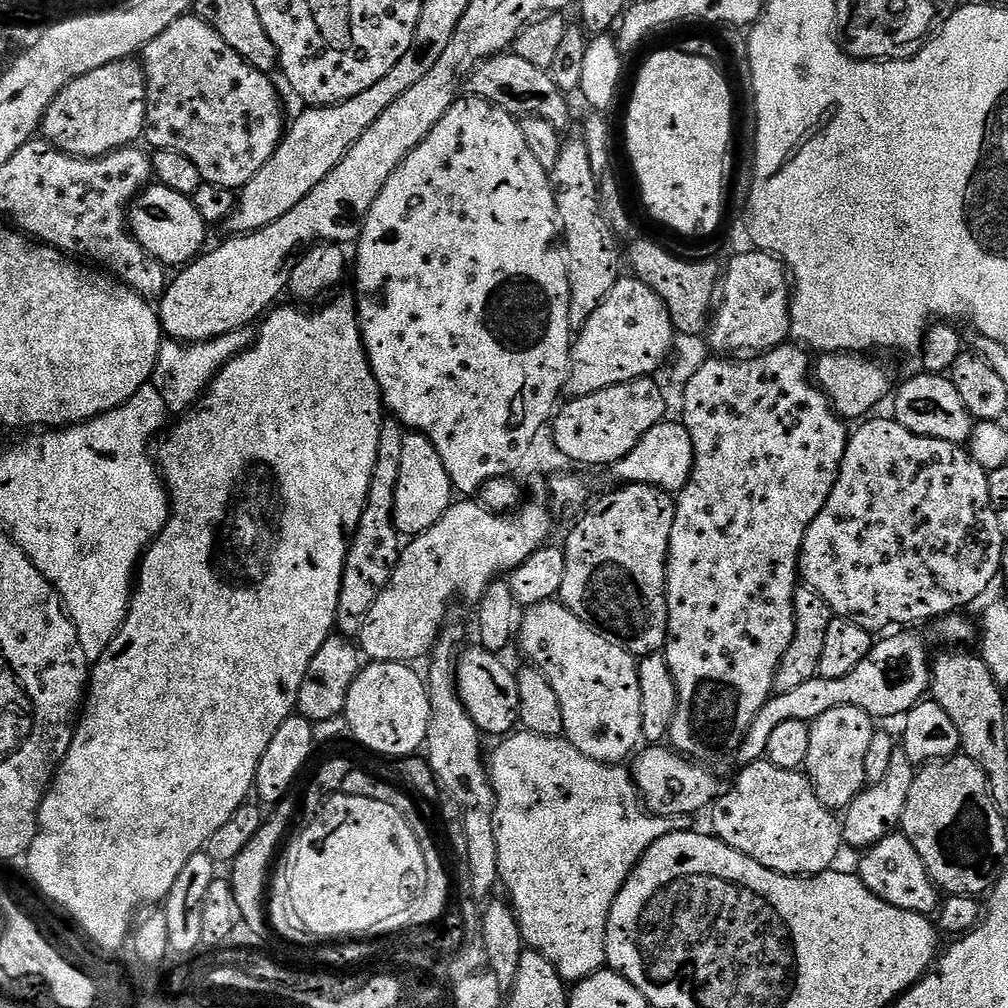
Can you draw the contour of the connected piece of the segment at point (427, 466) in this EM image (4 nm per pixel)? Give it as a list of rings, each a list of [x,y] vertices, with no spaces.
[[[407,431],[402,444],[402,467],[398,469],[398,490],[394,492],[394,522],[401,537],[421,536],[454,503],[454,489],[442,457],[434,444],[420,432]]]

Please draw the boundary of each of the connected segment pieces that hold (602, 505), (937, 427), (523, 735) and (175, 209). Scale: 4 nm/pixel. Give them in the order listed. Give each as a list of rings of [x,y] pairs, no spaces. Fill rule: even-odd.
[[[624,484],[617,492],[602,497],[596,505],[594,504],[577,519],[581,520],[573,526],[568,541],[563,541],[566,575],[562,578],[559,603],[565,604],[578,618],[582,618],[582,622],[586,622],[591,628],[603,632],[608,639],[622,645],[631,656],[639,658],[659,653],[668,640],[668,547],[670,546],[670,530],[674,530],[676,521],[676,500],[673,493],[664,492],[661,488],[655,488],[649,484]]]
[[[921,371],[919,375],[910,377],[901,388],[899,385],[895,389],[896,412],[894,412],[894,419],[902,426],[906,426],[906,430],[919,436],[938,438],[942,442],[961,446],[967,445],[972,438],[974,421],[966,410],[952,379],[944,374],[932,375],[926,371]]]
[[[523,730],[513,731],[503,737],[500,744],[490,752],[490,783],[496,792],[496,837],[498,838],[498,870],[499,883],[508,891],[507,899],[516,913],[516,921],[525,945],[529,949],[541,952],[555,966],[558,974],[566,982],[579,982],[601,971],[606,964],[606,926],[610,918],[610,910],[614,906],[614,898],[622,890],[628,876],[636,868],[636,864],[646,854],[650,845],[672,832],[683,832],[686,820],[683,816],[654,816],[644,807],[636,783],[632,781],[631,771],[627,767],[614,764],[603,764],[594,758],[586,758],[582,750],[578,750],[566,738],[559,736],[539,736]]]
[[[155,182],[149,183],[133,201],[129,213],[129,227],[141,246],[165,266],[192,263],[205,251],[204,239],[210,232],[209,225],[205,224],[202,214],[198,214],[190,196],[183,196],[178,194],[178,190],[170,190]]]

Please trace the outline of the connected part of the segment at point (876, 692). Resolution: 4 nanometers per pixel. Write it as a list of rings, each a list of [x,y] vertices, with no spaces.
[[[888,636],[885,640],[877,639],[873,643],[870,654],[858,662],[855,670],[850,670],[846,678],[814,679],[802,686],[789,690],[786,694],[773,694],[762,706],[762,710],[754,718],[746,738],[738,753],[744,764],[752,764],[755,760],[765,759],[770,742],[770,734],[781,722],[807,720],[809,722],[822,718],[826,710],[834,710],[838,706],[858,706],[867,716],[903,717],[912,707],[925,699],[932,682],[930,671],[930,655],[924,644],[916,636]]]

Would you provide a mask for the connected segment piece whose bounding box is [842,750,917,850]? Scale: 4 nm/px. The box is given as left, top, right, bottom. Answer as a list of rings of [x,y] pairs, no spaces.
[[[898,750],[890,762],[890,770],[886,770],[886,778],[882,782],[865,787],[863,792],[854,798],[854,802],[842,816],[842,840],[845,845],[859,850],[873,848],[882,838],[891,836],[900,828],[900,819],[906,810],[906,798],[910,798],[910,786],[914,786],[917,769],[911,760],[906,758],[903,750]]]

